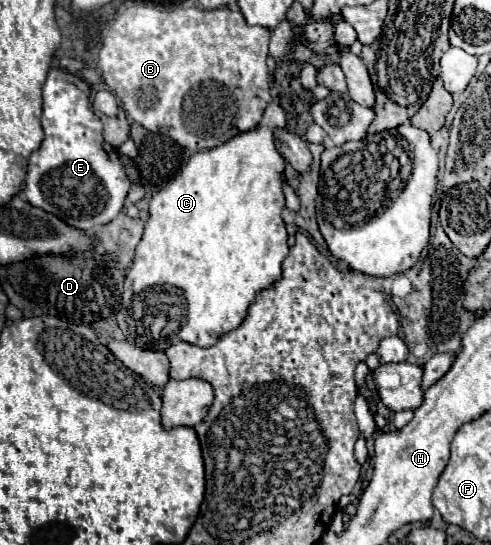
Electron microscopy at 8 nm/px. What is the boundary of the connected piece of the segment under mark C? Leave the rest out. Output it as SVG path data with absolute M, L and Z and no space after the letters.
M269 104L269 108L265 110L265 114L263 114L263 118L261 118L261 122L255 130L239 134L239 136L231 138L229 142L225 142L223 146L217 146L213 150L197 152L195 156L191 156L181 169L179 176L175 176L151 198L151 202L149 202L149 220L145 222L143 236L141 236L137 248L135 248L133 264L131 264L127 276L125 276L121 308L117 312L117 324L119 324L127 342L135 344L137 348L153 350L153 352L165 352L169 348L169 344L179 344L179 342L187 342L187 344L193 344L193 346L199 346L199 348L213 346L221 336L225 336L227 332L231 332L239 324L243 324L243 320L247 318L247 310L249 310L251 302L255 300L255 296L259 292L271 288L279 280L279 276L283 272L281 262L285 260L285 256L289 252L289 246L287 246L285 222L281 218L281 210L285 206L285 196L283 196L283 188L281 188L281 184L283 184L281 174L285 172L285 162L283 162L281 154L275 148L273 130L283 128L285 124L287 124L285 108L281 104Z

